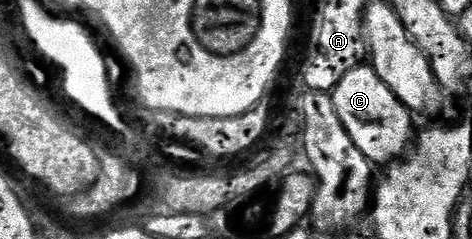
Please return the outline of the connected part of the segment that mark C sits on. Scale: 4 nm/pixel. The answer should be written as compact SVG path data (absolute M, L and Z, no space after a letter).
M360 63L356 69L349 71L330 95L333 107L337 107L337 116L341 123L345 123L345 131L349 131L349 139L357 143L361 155L368 157L372 166L390 166L408 152L413 141L413 114L404 107L401 99L397 99L397 95L393 95L393 91L389 91L389 87L385 87L385 83L381 83L381 75L377 75L370 64Z

